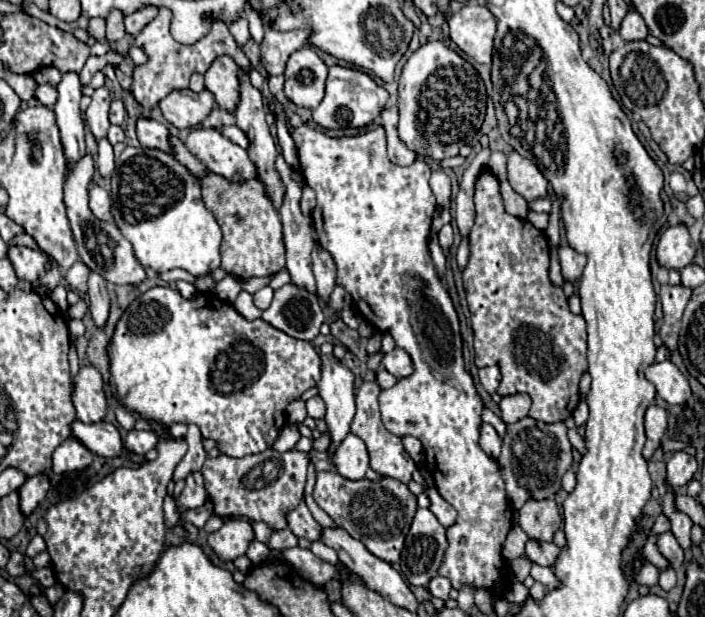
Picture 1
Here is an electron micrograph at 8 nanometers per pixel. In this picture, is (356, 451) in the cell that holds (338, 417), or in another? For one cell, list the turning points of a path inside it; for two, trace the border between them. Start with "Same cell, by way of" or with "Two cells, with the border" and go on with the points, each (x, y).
Two cells, with the border (331, 459), (335, 455), (337, 447), (343, 442), (343, 439), (351, 433)

